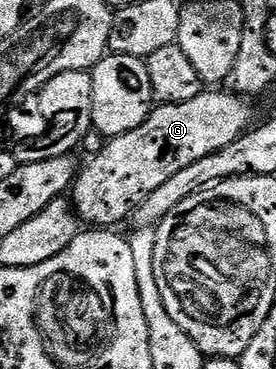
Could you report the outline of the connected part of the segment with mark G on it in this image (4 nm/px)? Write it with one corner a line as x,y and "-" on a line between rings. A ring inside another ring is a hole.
204,91
189,103
159,105
133,131
108,140
107,145
90,158
87,166
78,170
69,197
80,220
91,227
115,227
118,221
132,216
133,210
142,203
161,183
173,179
177,171
185,171
189,163
229,147
236,139
252,128
250,100
234,92

